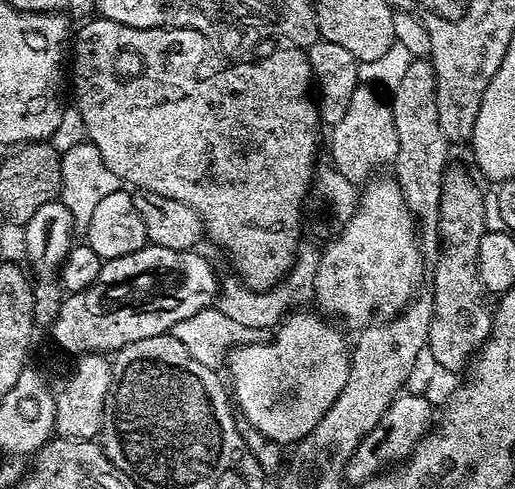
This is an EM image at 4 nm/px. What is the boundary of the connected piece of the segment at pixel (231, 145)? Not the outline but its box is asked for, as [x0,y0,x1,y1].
[69,16,321,291]

